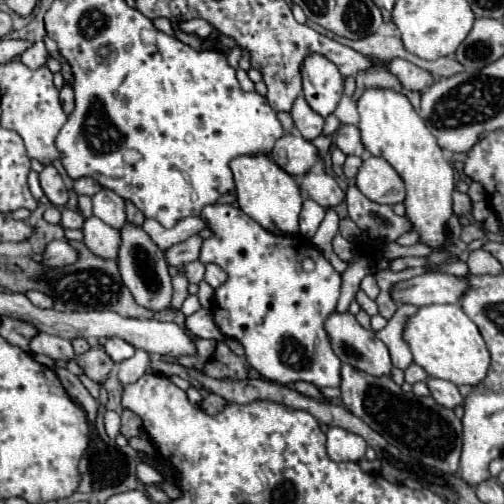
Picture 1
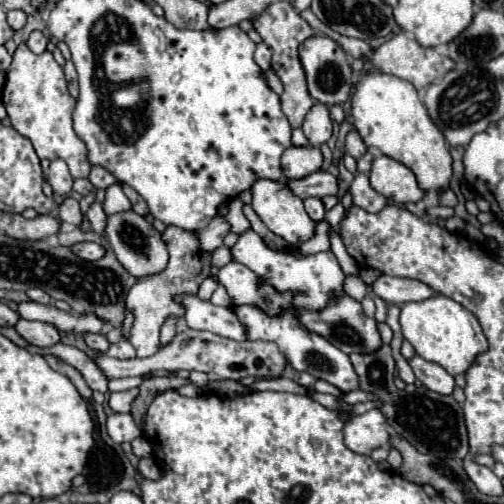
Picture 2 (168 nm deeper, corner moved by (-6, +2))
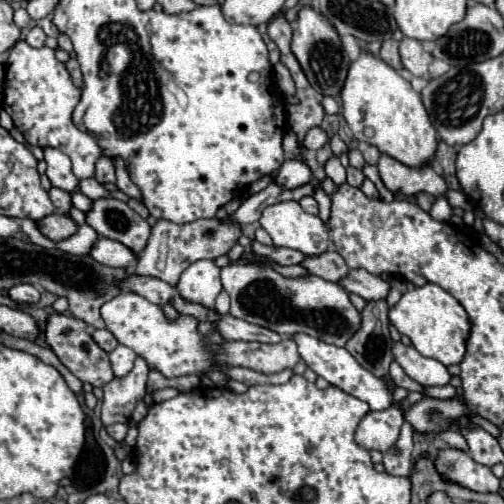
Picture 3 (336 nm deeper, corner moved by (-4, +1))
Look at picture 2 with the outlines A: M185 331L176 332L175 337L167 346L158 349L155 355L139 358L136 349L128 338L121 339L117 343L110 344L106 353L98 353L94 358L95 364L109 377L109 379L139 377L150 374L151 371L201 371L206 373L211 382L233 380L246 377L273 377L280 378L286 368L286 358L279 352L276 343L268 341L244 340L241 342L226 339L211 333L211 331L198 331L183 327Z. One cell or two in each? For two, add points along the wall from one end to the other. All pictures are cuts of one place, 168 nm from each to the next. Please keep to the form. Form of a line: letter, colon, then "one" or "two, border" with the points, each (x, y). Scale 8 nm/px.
A: two, border (105, 354), (122, 359), (136, 356)

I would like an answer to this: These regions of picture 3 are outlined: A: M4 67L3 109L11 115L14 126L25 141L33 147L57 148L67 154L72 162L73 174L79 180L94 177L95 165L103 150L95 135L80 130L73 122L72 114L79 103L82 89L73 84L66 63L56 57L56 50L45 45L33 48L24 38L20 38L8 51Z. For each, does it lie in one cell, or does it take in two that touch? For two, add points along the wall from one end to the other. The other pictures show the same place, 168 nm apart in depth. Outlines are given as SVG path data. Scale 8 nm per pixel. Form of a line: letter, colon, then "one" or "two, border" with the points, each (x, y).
A: one

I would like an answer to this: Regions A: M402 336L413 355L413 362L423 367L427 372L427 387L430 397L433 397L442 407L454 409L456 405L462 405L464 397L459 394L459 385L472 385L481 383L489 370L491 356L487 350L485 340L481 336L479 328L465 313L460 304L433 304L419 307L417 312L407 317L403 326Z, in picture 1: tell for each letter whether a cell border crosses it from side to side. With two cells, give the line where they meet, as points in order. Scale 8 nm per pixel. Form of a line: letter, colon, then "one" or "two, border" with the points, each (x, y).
A: two, border (428, 376), (450, 380), (457, 386)

